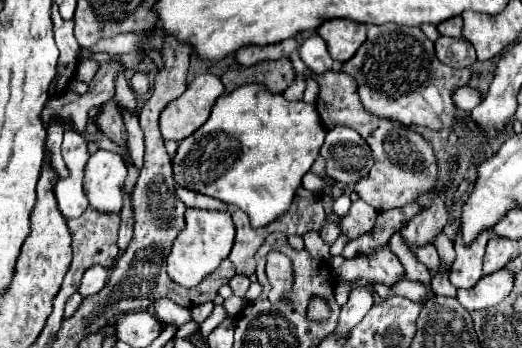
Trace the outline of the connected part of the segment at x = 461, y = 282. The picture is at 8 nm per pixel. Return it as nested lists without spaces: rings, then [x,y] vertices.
[[[458,231],[458,239],[454,243],[456,261],[450,271],[452,285],[462,287],[462,289],[472,289],[478,283],[478,279],[484,275],[482,273],[482,257],[484,257],[484,247],[486,247],[488,239],[490,239],[490,231],[482,231],[468,245],[460,239],[460,231]]]

